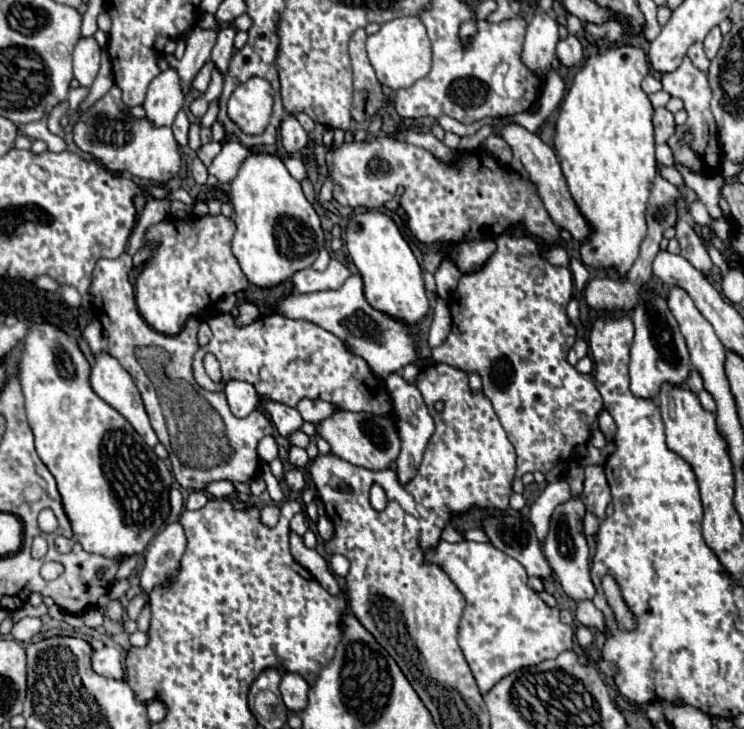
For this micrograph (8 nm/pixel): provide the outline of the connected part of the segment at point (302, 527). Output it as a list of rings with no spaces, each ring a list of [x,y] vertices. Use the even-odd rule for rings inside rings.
[[[297,513],[297,515],[291,519],[291,529],[293,529],[295,533],[299,533],[299,535],[305,535],[305,531],[309,529],[309,519],[307,519],[307,515]]]

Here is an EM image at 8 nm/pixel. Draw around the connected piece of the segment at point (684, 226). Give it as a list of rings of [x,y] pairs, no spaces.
[[[681,219],[681,221],[677,221],[675,229],[677,229],[677,235],[675,237],[677,237],[679,245],[681,245],[679,255],[685,257],[685,259],[689,259],[691,265],[695,269],[699,269],[703,275],[709,275],[711,269],[713,269],[713,261],[711,261],[705,245],[697,237],[697,233],[693,231],[693,227],[687,221]]]

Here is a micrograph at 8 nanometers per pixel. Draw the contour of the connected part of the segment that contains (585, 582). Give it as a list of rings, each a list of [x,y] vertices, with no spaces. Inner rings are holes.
[[[571,499],[571,501],[559,505],[553,513],[547,541],[543,543],[543,551],[545,551],[545,557],[551,565],[551,569],[557,573],[557,577],[563,585],[563,591],[573,601],[593,599],[593,595],[595,595],[595,587],[589,577],[589,547],[587,547],[587,539],[583,533],[583,515],[585,515],[585,505],[581,499]]]

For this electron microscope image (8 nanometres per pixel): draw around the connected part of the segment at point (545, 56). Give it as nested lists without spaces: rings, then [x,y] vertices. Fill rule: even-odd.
[[[533,13],[527,25],[523,63],[537,75],[545,75],[551,69],[551,61],[555,59],[555,45],[559,41],[557,29],[557,21],[547,13]]]

